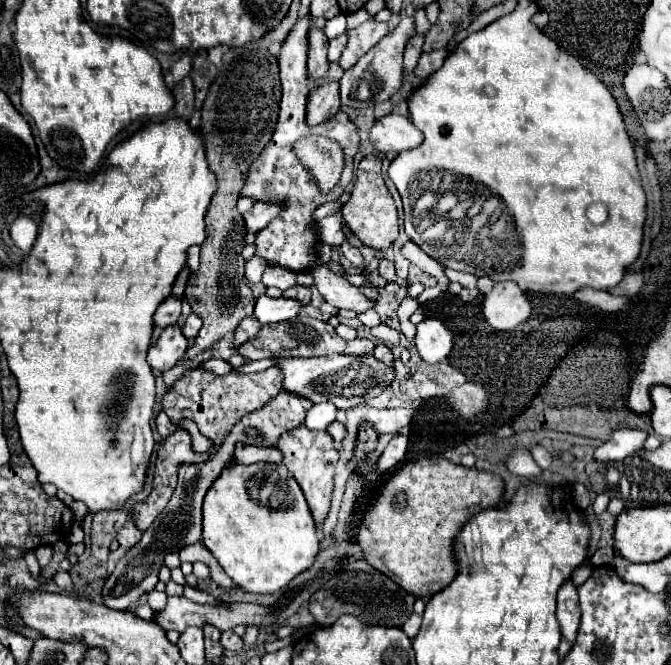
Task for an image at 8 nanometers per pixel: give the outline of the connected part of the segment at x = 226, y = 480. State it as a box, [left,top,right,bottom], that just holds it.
[203,463,319,595]

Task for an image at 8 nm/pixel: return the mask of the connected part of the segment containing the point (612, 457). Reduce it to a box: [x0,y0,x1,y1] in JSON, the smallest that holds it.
[595,429,649,463]

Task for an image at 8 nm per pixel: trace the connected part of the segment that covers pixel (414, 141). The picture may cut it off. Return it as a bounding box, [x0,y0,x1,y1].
[371,113,423,153]

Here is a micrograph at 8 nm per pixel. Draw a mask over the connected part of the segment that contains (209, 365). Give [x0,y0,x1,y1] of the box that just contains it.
[203,359,233,375]

